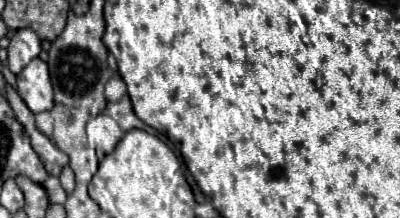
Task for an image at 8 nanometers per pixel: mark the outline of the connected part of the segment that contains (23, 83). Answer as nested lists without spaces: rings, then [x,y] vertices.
[[[32,59],[24,71],[16,75],[16,89],[32,113],[50,111],[54,107],[54,93],[48,75],[48,65],[42,59]]]

